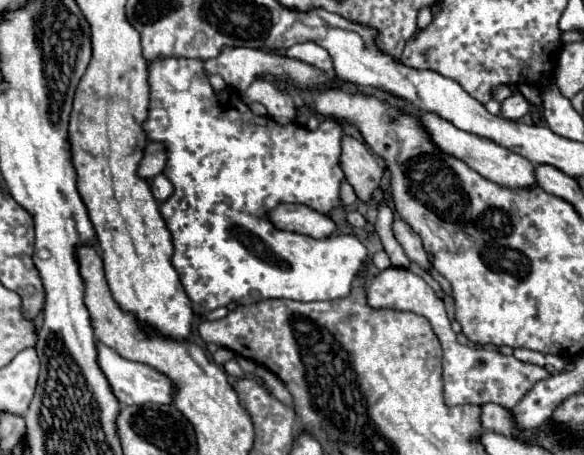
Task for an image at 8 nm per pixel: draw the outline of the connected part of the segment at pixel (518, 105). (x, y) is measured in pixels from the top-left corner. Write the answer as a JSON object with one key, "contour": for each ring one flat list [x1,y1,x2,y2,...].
{"contour":[[509,85,509,87,511,87,511,91,513,91,513,95,507,97,507,99,501,103,501,115,503,115,505,119,517,121,517,119,521,119,525,113,529,113,529,101,521,95,521,91,519,91,517,85]]}

